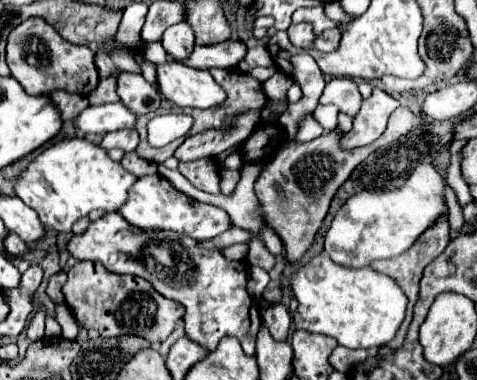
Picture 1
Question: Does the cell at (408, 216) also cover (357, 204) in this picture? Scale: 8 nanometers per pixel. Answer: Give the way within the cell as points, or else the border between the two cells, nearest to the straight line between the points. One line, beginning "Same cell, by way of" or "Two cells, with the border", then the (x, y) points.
Same cell, by way of (384, 204)

